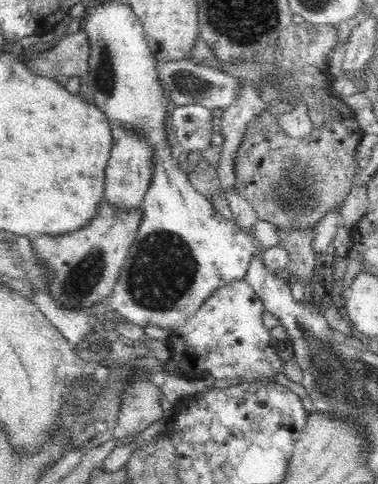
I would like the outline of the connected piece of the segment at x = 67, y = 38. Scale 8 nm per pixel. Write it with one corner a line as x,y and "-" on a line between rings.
80,30
65,35
54,47
39,54
35,58
32,53
23,52
21,59
39,76
53,77
64,75
66,77
79,77
84,79
88,73
88,60
91,54
88,46
88,34

